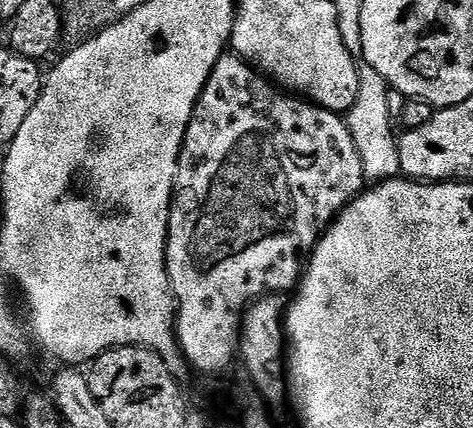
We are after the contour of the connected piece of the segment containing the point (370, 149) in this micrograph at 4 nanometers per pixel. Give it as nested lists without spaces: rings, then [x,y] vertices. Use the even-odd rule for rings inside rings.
[[[362,63],[361,85],[359,86],[359,98],[355,106],[347,114],[349,133],[359,150],[359,158],[363,158],[363,170],[365,179],[369,182],[392,180],[402,175],[399,162],[399,150],[397,149],[398,133],[393,133],[395,121],[389,116],[387,110],[387,94],[389,85],[370,64]]]

